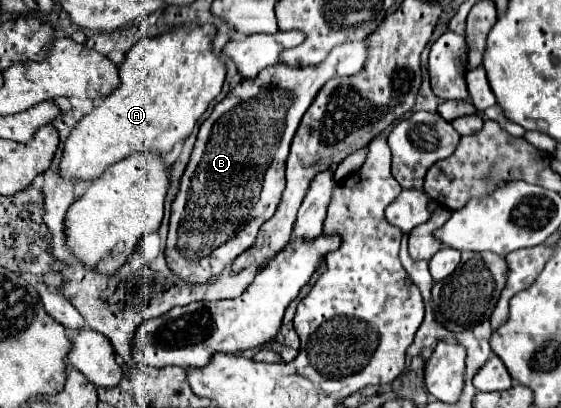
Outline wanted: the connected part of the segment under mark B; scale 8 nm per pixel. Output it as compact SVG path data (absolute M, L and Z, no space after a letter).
M351 41L339 45L329 53L327 61L317 67L289 69L287 65L273 65L263 69L257 79L241 81L227 97L215 105L207 121L203 121L191 159L181 175L179 191L171 203L169 235L165 247L165 259L169 269L187 281L189 285L207 283L213 275L219 275L229 267L243 251L251 249L257 241L259 229L273 217L285 189L285 169L281 169L281 149L289 149L291 139L299 127L301 117L313 103L319 89L333 77L345 77L359 73L365 63L365 41Z

